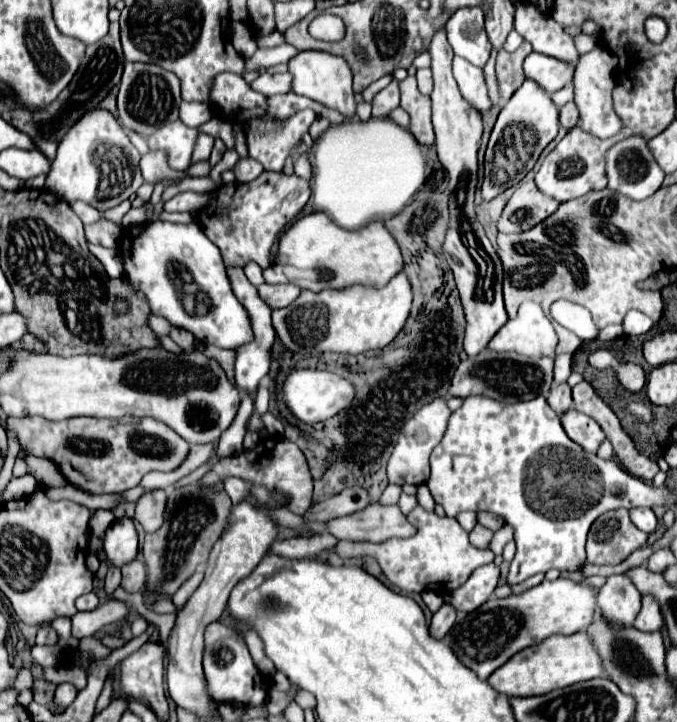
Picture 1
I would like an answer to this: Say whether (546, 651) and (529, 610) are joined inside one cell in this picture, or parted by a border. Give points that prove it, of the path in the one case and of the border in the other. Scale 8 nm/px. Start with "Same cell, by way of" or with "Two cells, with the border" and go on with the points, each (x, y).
Two cells, with the border (495, 670), (506, 664), (507, 660), (517, 655), (517, 652), (522, 652), (535, 644), (540, 644), (551, 636), (559, 634), (571, 635), (586, 631)

